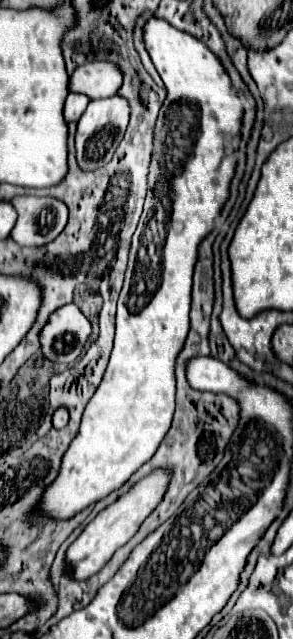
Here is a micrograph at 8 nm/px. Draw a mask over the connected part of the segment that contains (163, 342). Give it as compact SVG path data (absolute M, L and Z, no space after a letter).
M151 17L143 25L143 43L167 87L167 99L155 125L155 151L149 167L149 193L139 227L133 235L125 285L119 295L115 347L111 351L103 381L83 411L79 433L61 459L59 475L45 487L41 501L31 513L35 519L71 519L79 511L121 489L123 483L153 457L165 433L169 431L175 411L173 369L175 357L181 351L181 341L185 341L185 333L189 333L191 283L193 265L197 261L197 245L201 237L213 229L213 221L229 197L230 183L235 174L243 107L233 95L229 77L219 59L207 49L205 43L185 31L175 29L159 17Z

